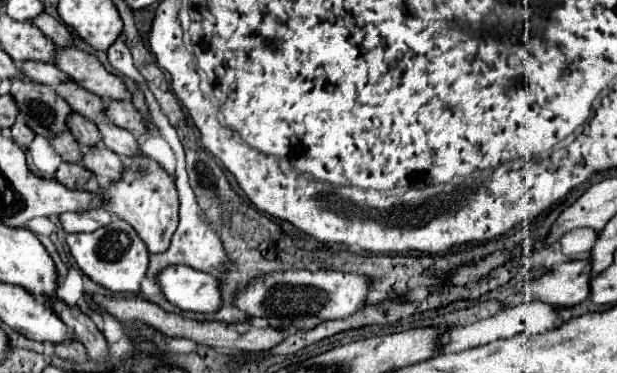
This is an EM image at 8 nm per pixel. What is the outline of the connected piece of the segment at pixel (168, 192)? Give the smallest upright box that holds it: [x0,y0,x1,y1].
[101,154,179,252]

